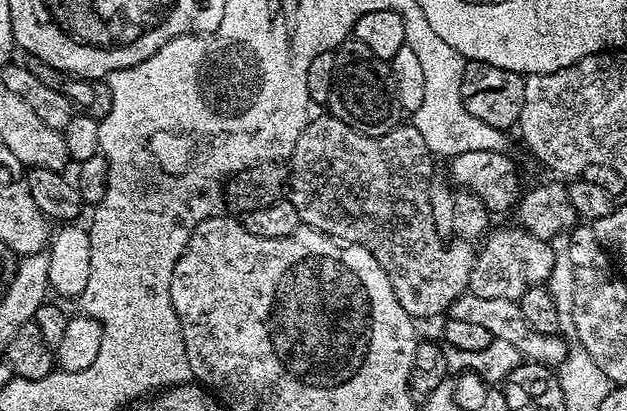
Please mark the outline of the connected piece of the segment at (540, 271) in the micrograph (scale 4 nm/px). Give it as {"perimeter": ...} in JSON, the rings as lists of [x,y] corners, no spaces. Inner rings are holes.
{"perimeter":[[[496,228],[483,237],[480,253],[474,256],[472,272],[469,275],[468,292],[478,298],[506,298],[519,301],[526,290],[547,285],[554,270],[557,253],[546,240],[534,238],[525,228]]]}

